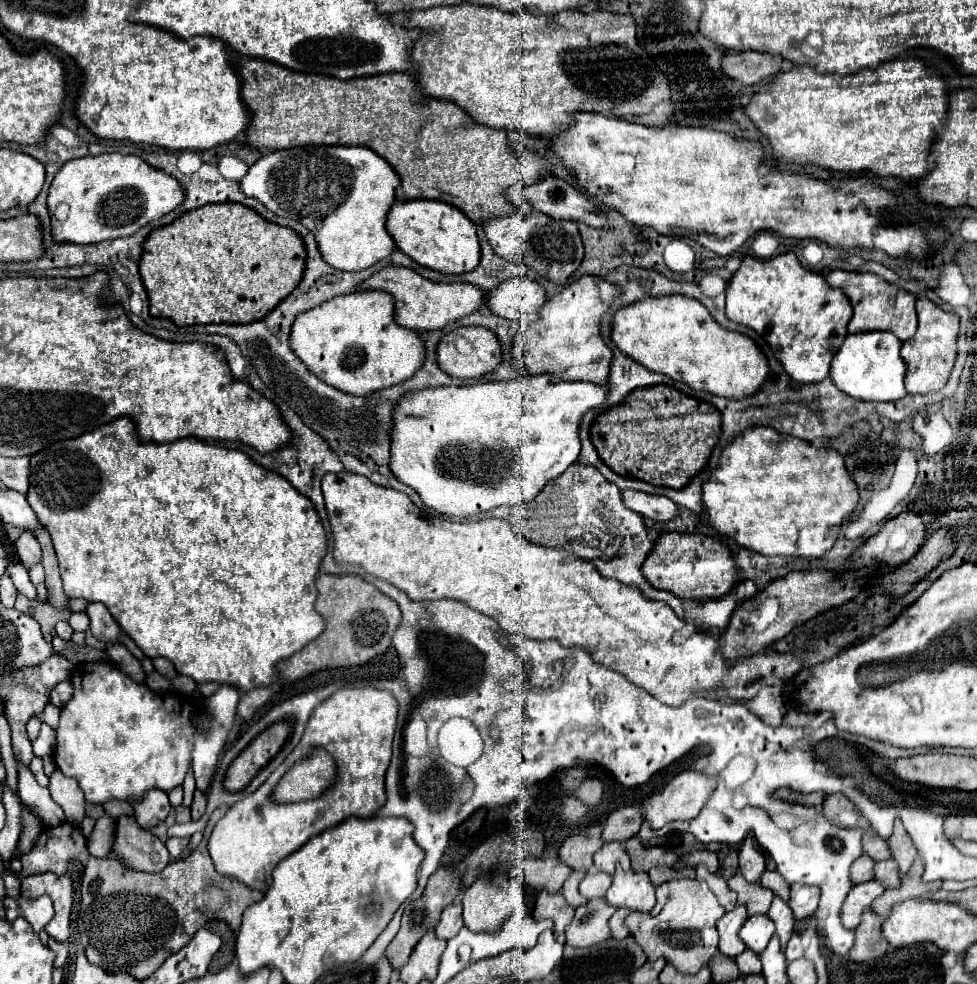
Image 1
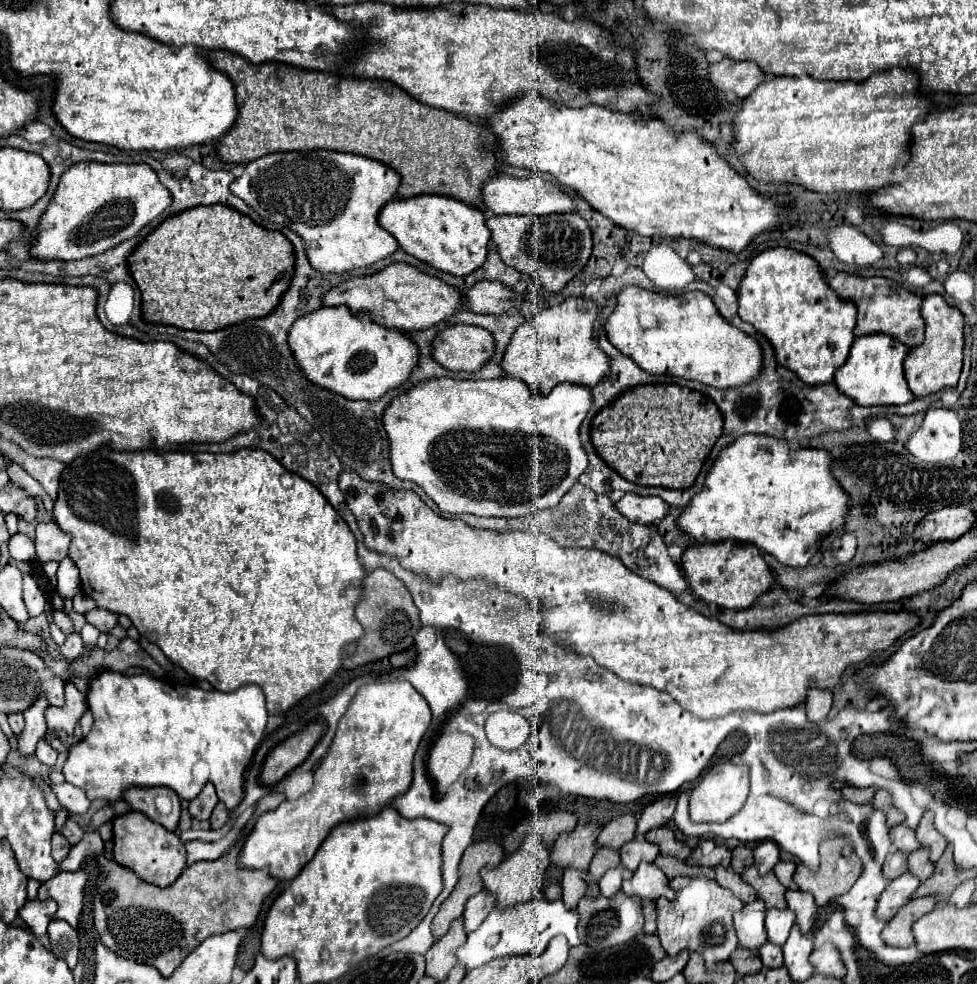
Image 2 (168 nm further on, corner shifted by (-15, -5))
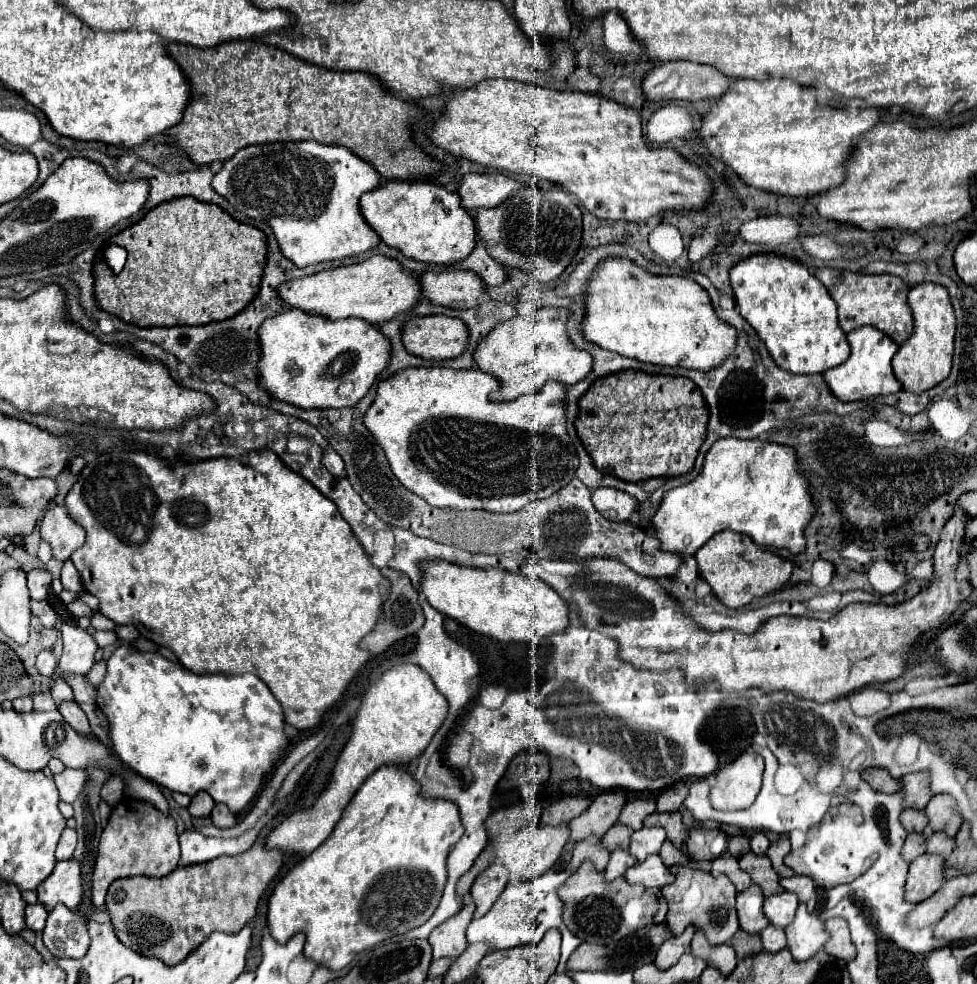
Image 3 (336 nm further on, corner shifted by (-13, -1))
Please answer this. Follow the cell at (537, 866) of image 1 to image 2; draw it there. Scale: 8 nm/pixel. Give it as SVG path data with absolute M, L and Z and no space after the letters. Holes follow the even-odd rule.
M589 822L577 826L577 830L561 834L551 850L551 862L561 868L573 866L577 870L587 870L597 852L597 836L601 828L601 824Z

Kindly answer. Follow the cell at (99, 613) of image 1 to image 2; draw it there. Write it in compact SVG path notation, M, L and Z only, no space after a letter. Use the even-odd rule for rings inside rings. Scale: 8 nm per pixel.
M95 608L95 610L89 610L85 614L85 620L93 626L97 626L101 632L109 632L113 626L117 626L117 614L109 612L109 610L103 610L103 608Z

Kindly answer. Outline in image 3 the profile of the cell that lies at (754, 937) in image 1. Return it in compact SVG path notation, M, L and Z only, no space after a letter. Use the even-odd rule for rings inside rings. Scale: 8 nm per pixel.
M783 892L783 894L777 894L777 896L765 898L763 912L775 928L787 928L793 922L797 904L799 904L797 896L793 896L791 892Z

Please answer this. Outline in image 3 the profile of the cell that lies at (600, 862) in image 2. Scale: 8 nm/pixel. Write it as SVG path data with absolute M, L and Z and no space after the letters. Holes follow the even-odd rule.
M615 824L615 826L611 826L609 832L601 838L601 842L603 842L605 848L609 848L609 852L613 852L613 850L617 850L617 848L627 850L627 848L629 848L629 836L631 836L631 830L629 830L629 828L623 828L623 826Z

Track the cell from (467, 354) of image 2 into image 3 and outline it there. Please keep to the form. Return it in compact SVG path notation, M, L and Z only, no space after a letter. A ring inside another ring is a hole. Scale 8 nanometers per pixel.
M423 316L411 318L403 328L405 348L429 360L459 358L469 344L469 328L459 318Z

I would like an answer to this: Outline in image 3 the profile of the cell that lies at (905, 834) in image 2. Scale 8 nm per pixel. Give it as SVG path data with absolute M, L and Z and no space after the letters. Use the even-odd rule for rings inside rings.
M903 810L901 814L901 824L907 832L923 832L925 826L927 826L927 820L925 820L925 814L923 810Z

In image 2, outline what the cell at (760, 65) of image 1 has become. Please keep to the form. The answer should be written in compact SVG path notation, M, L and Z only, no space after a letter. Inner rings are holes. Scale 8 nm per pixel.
M723 58L721 62L709 64L709 82L719 92L733 92L739 98L749 96L755 86L765 80L765 74L753 62L733 62Z

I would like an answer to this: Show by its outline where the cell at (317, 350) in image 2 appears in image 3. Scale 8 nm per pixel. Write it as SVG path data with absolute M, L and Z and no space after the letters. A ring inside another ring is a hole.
M285 310L261 326L261 364L259 364L259 376L261 384L275 396L277 400L295 404L299 408L349 408L355 406L375 384L377 376L385 372L391 360L391 342L385 338L377 326L349 318L349 320L331 320L325 316L315 316L301 310ZM343 380L351 380L355 384L355 390L349 398L341 398L337 394L337 386Z

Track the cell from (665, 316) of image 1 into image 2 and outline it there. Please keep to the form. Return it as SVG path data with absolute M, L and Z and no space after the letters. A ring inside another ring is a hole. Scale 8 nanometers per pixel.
M625 286L617 294L617 304L605 322L607 340L639 368L649 374L671 374L687 380L697 380L715 388L739 388L759 376L761 372L761 346L751 336L731 326L713 304L711 296L695 290L683 294L657 294L639 286Z

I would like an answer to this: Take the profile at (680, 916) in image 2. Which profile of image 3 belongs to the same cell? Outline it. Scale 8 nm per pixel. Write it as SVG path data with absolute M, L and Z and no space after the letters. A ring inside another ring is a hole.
M673 866L671 872L675 874L677 880L673 884L661 888L663 898L669 904L665 922L667 922L667 928L671 930L671 934L679 936L687 926L695 926L697 930L701 930L705 934L709 944L713 944L713 946L727 944L739 928L737 912L735 912L735 898L737 898L735 886L727 880L727 876L715 878L713 874L703 872L703 870Z

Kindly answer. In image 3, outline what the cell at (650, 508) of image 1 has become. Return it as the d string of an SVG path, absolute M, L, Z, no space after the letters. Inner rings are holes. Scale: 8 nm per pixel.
M613 488L593 490L593 504L605 518L615 522L629 522L631 514L639 506L635 496L629 496L627 492L613 490Z

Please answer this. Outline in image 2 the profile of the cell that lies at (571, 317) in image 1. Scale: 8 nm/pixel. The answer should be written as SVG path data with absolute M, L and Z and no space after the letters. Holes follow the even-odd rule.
M569 296L563 304L541 310L513 332L501 360L503 372L527 382L537 396L547 396L561 382L593 388L609 372L609 358L591 336L595 316L597 306L583 296Z

